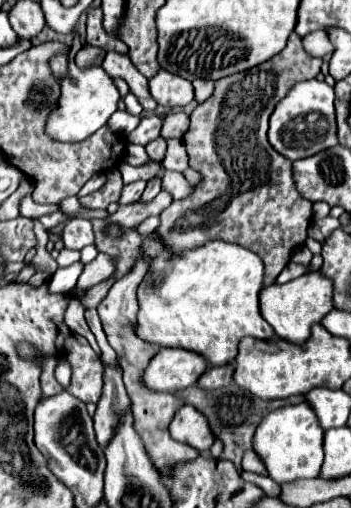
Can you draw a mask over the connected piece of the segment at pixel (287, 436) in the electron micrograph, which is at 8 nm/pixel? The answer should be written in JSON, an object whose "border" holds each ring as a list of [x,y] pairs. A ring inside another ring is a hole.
{"border":[[[303,401],[299,405],[285,405],[271,411],[255,431],[253,449],[263,457],[269,477],[277,483],[287,483],[301,477],[317,477],[323,465],[323,427],[313,407]]]}

